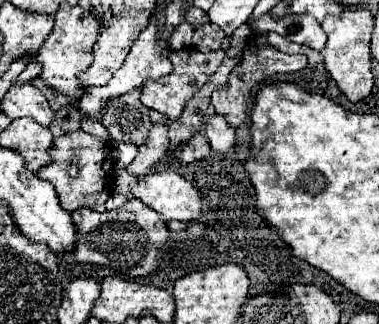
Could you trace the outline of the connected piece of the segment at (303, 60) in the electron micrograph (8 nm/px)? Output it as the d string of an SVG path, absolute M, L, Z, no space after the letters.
M253 34L251 40L247 42L247 48L251 50L243 50L243 56L239 60L239 64L235 64L235 68L231 70L225 86L217 88L213 94L211 94L211 104L215 108L217 114L223 114L227 118L229 124L233 126L239 126L245 122L247 118L247 106L249 106L249 100L253 98L253 90L267 78L275 76L275 74L287 74L287 72L297 72L301 68L307 66L307 56L305 54L299 54L299 56L289 56L289 54L281 54L279 50L275 50L273 46L269 46L267 42L267 36L265 34Z

